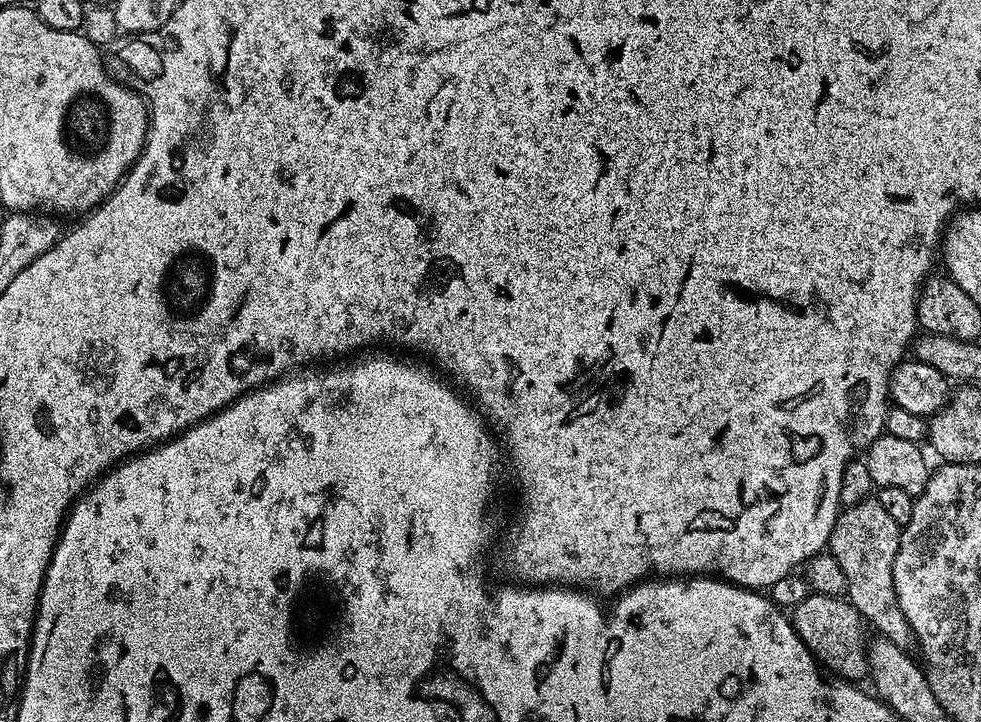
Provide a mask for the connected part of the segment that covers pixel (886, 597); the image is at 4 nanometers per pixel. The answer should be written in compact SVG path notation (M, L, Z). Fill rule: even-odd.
M874 498L849 504L841 511L834 522L834 528L828 539L827 551L837 559L846 576L846 599L860 614L865 625L877 628L885 640L894 642L894 646L908 650L913 647L914 637L902 606L894 594L894 554L898 554L901 525L882 510Z

